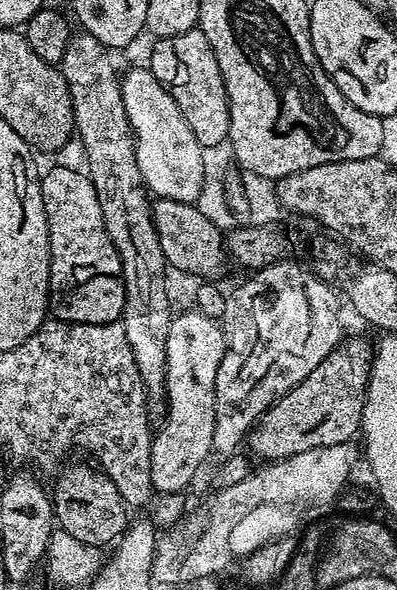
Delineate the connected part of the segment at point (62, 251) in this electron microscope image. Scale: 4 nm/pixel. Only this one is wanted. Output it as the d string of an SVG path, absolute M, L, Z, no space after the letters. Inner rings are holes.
M57 165L50 167L40 176L40 188L48 226L51 314L61 323L115 323L123 313L123 269L103 224L98 193L87 174Z

